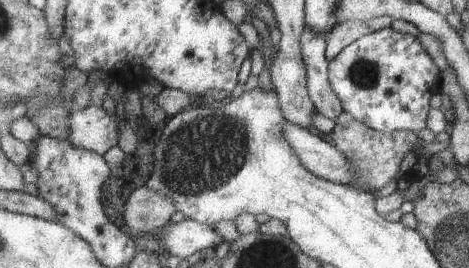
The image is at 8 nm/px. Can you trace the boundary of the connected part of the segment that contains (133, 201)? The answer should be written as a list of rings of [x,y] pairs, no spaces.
[[[142,186],[133,191],[125,204],[125,222],[133,233],[152,232],[168,225],[176,211],[173,198]]]

